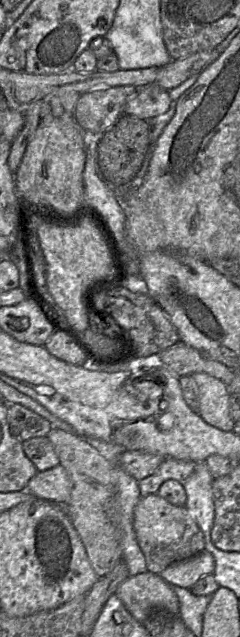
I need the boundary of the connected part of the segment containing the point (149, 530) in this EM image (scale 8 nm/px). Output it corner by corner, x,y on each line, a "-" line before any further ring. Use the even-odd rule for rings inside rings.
157,494
141,497
134,510
133,528
147,570
154,574
160,574
172,563
191,558
205,550
204,534
186,506
175,506

